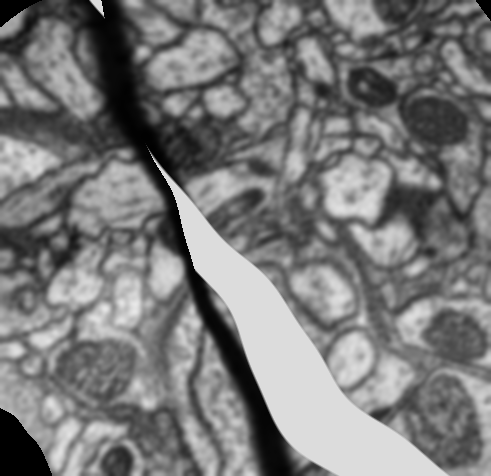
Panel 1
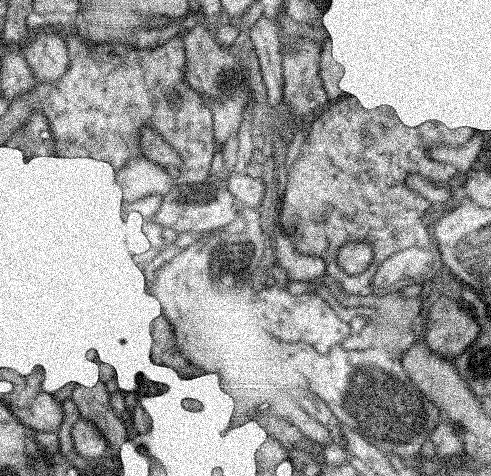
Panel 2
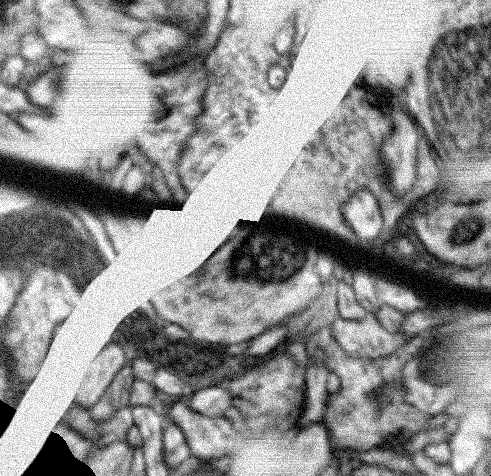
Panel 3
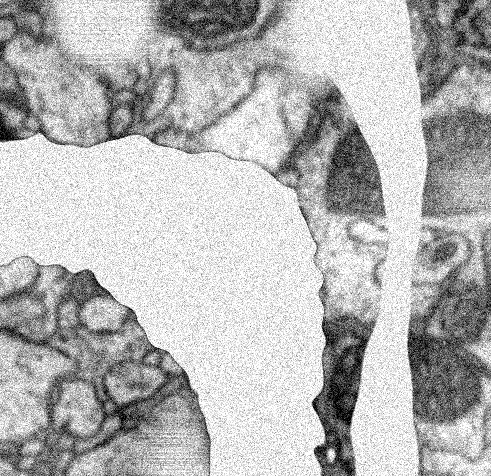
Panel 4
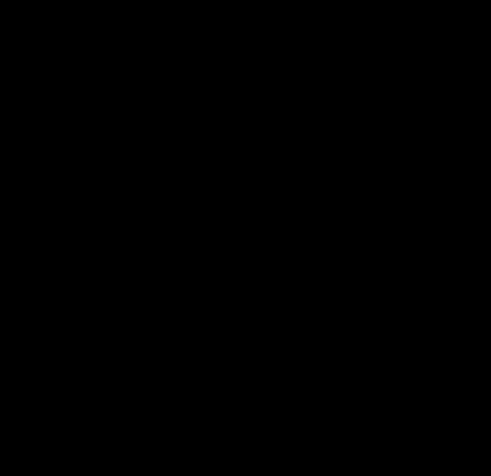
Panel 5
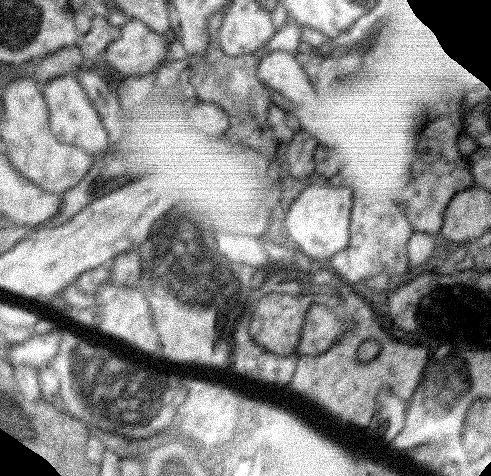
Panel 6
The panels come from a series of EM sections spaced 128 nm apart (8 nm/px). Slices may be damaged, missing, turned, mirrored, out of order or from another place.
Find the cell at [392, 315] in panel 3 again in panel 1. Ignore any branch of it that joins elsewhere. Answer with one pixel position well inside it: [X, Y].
[367, 145]

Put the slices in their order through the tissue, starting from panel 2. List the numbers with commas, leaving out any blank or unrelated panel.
2, 3, 1, 6, 4

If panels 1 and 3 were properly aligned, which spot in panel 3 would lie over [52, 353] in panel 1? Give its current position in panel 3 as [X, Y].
[20, 95]

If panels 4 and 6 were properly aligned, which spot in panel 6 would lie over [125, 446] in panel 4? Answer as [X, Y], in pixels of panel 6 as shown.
[326, 25]

